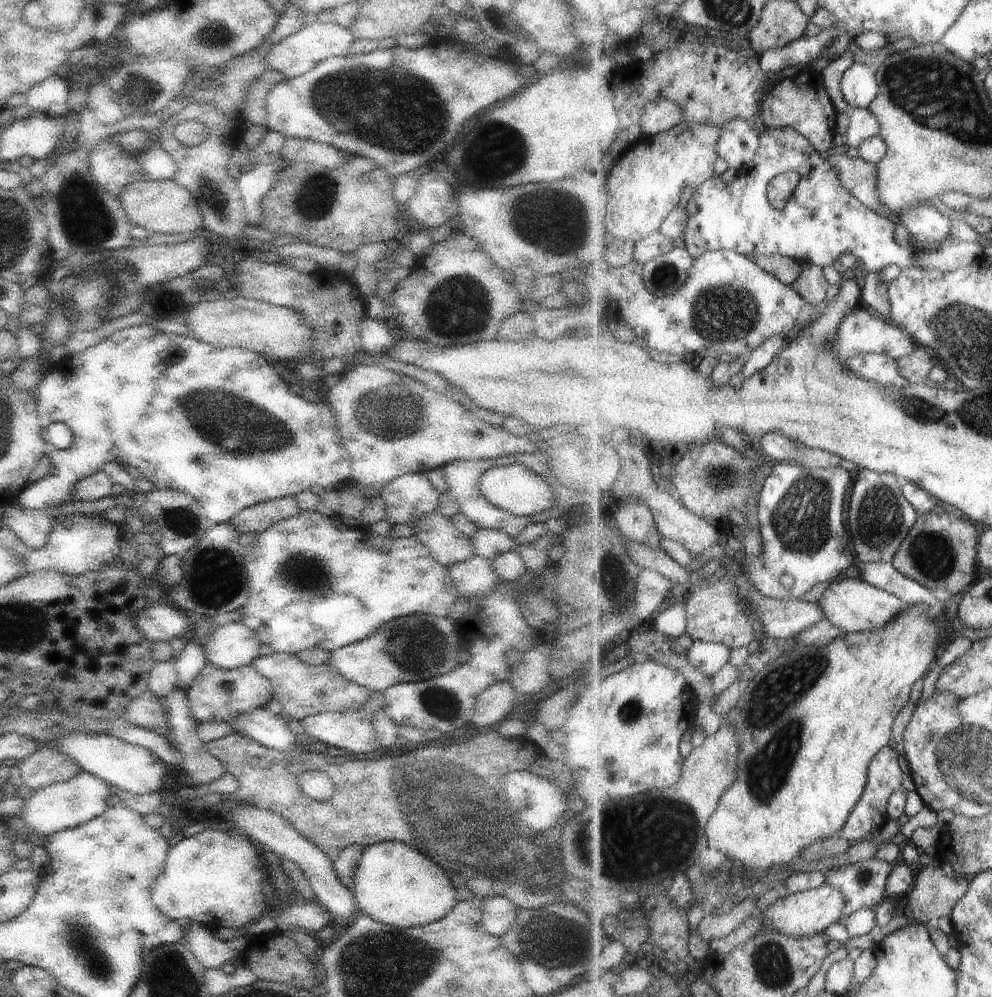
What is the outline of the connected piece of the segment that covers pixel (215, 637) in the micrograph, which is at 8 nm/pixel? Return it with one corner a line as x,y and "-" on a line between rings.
243,622
218,627
204,645
207,660
223,669
251,665
260,655
261,640

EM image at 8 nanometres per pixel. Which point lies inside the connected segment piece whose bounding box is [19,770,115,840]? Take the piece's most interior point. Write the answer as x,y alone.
59,806

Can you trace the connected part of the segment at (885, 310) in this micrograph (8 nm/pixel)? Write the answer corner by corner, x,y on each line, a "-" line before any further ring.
881,270
868,273
865,286
863,288
862,305
872,310
877,316
891,320
892,305
889,290
891,283
882,282
880,279

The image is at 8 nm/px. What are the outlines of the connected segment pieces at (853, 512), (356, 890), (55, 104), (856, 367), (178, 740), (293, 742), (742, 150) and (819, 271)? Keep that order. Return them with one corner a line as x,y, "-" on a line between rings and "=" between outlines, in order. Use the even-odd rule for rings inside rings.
859,469
857,473
858,480
851,490
848,522
858,563
893,562
921,515
904,493
904,484
908,480
870,469
=
380,841
369,847
363,847
363,855
360,857
356,871
355,885
351,891
359,913
398,928
423,927
444,918
457,903
456,890
448,877
448,870
445,867
434,864
429,856
418,849
400,841
=
54,73
27,92
25,104
33,109
40,109
55,116
69,116
70,108
67,101
69,85
64,78
=
862,353
847,360
847,369
885,387
904,388
911,383
901,372
897,359
886,353
=
176,687
173,693
168,697
168,710
167,715
170,723
170,736
169,741
179,750
183,755
182,770
186,774
194,777
198,782
208,785
218,778
222,778
227,770
224,765
216,758
213,757
205,747
205,743
198,736
197,728
199,722
193,715
192,707
189,703
187,690
182,687
=
267,706
234,717
228,724
236,733
277,751
291,751
300,742
299,736
290,730
287,722
=
729,120
718,143
719,153
730,166
740,170
758,154
762,146
761,138
760,131
752,127
752,120
=
812,263
803,264
802,276
793,284
794,290
805,296
813,305
820,305
826,300
831,282
827,279
823,266

